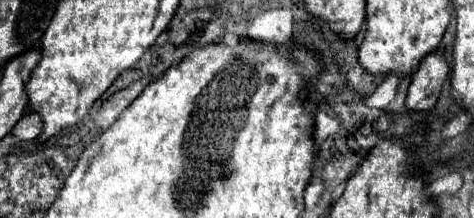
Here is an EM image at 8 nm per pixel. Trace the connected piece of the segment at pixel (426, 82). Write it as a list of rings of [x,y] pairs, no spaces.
[[[435,51],[423,59],[411,77],[409,95],[405,101],[407,111],[429,111],[435,107],[441,87],[449,75],[443,51]]]

